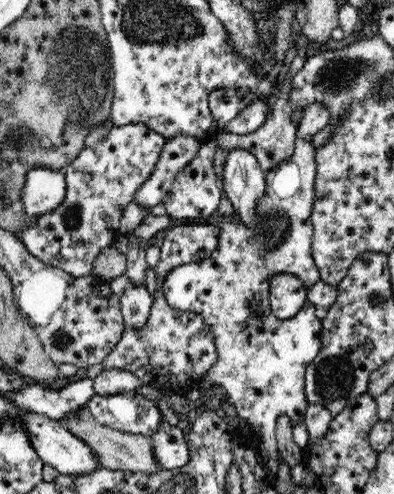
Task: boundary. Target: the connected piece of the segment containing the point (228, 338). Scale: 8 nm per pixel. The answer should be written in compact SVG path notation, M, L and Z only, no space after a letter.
M322 103L305 107L298 125L293 155L266 173L266 188L258 199L256 213L259 216L259 235L250 232L236 214L232 217L219 217L219 245L211 257L203 263L189 263L171 270L163 281L163 295L167 303L181 311L198 313L210 325L212 338L217 348L217 363L199 379L199 387L221 385L233 402L237 415L253 425L263 450L269 456L268 469L275 473L279 467L278 443L276 440L276 421L279 415L287 415L293 425L304 419L307 409L305 396L305 373L307 367L317 358L322 347L322 323L315 315L315 305L307 303L291 319L277 319L271 308L270 282L277 273L290 273L309 290L320 281L320 273L313 260L311 243L314 233L311 220L315 201L314 183L316 180L316 149L311 145L312 137L327 125L330 111Z

